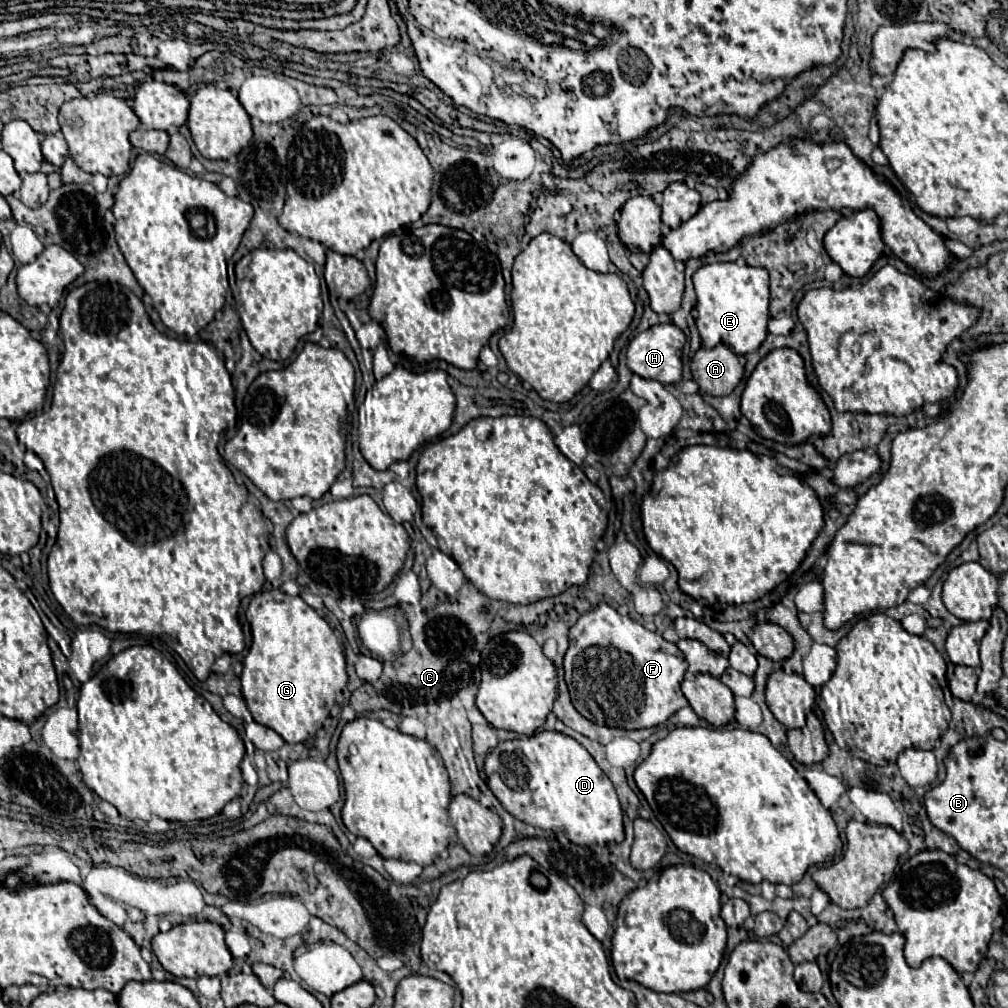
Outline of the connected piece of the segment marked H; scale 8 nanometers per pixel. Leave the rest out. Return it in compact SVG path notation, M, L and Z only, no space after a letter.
M653 325L647 331L633 337L627 347L627 367L643 379L655 379L659 383L671 385L681 381L681 349L685 345L685 333L673 325Z

